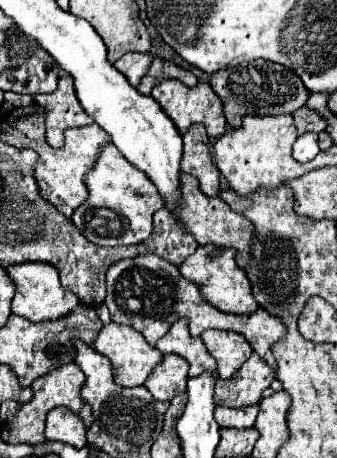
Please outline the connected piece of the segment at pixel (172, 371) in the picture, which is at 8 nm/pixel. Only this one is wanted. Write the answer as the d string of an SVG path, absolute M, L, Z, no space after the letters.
M166 354L164 360L152 370L144 386L156 400L170 402L174 396L184 392L186 380L188 380L188 362L182 356Z

